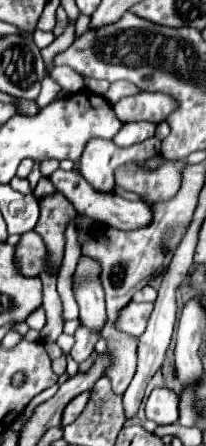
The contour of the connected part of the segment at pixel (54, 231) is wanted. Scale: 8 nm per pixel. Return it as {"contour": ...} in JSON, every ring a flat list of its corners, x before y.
{"contour":[[53,195,53,197,43,197,39,199,41,207,41,217,35,225,35,231,43,237,47,251,49,251,49,263,51,265,61,265,63,261,63,229,67,227,67,221,75,219,77,213,71,209,71,203,63,195]]}

